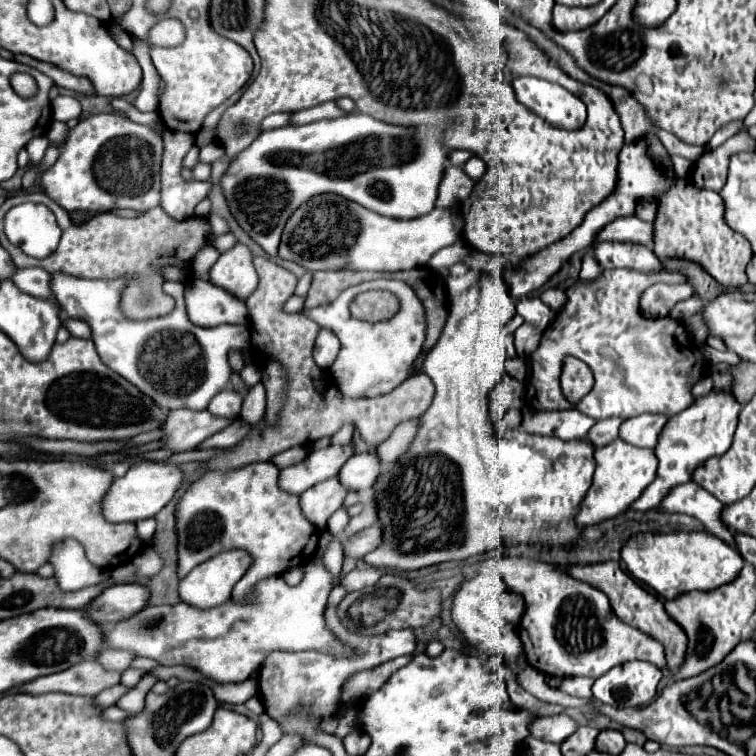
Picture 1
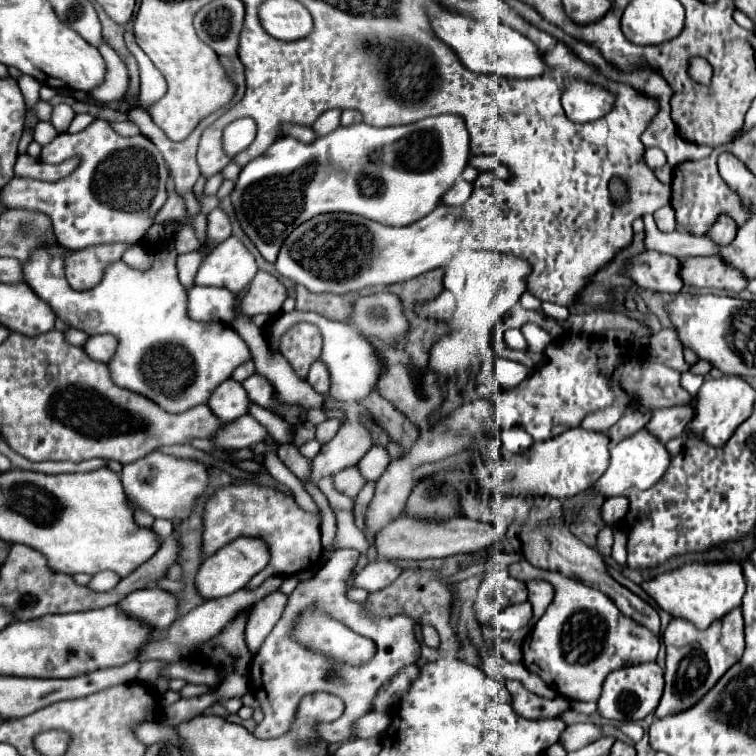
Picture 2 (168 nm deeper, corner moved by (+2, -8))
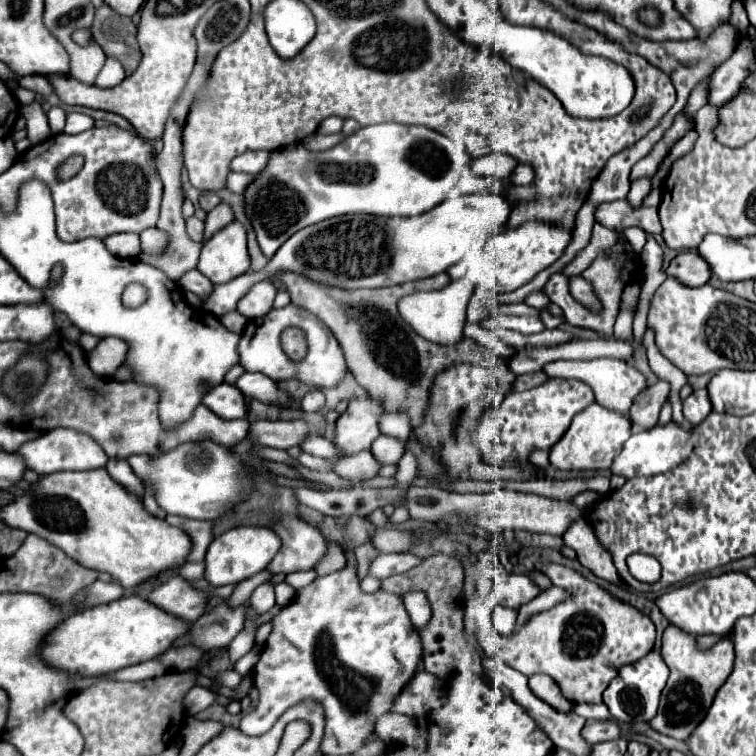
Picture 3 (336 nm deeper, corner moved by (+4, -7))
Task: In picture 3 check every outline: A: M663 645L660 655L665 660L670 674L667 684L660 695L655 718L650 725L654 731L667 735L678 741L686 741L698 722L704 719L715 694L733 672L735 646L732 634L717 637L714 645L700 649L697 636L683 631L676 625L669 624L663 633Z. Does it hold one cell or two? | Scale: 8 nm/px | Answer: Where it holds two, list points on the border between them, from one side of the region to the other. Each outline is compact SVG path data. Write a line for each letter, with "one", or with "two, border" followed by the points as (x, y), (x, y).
A: one

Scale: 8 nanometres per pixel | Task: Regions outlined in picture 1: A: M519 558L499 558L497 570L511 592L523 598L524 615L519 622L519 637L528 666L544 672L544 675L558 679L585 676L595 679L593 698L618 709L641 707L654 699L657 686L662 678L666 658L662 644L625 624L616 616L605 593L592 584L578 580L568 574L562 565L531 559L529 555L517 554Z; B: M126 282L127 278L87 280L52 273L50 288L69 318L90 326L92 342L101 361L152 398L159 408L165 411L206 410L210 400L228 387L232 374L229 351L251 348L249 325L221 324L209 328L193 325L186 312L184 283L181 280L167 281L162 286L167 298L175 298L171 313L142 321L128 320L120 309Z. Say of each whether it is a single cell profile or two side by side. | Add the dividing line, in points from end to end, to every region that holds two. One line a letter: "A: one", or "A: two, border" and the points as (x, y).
A: two, border (660, 669), (649, 661), (635, 659), (616, 665), (595, 679)
B: one

